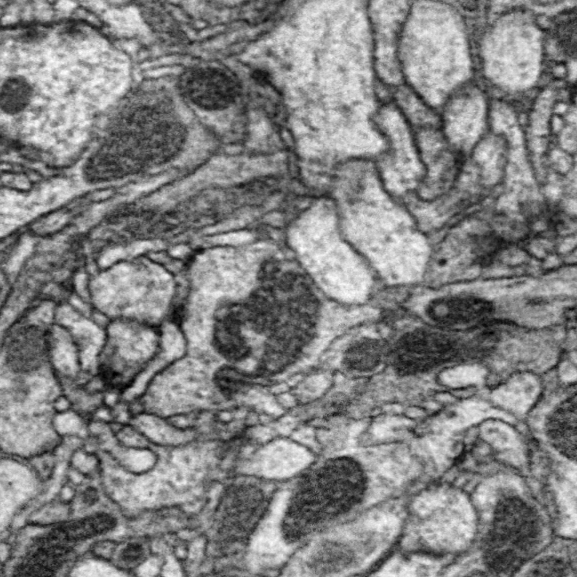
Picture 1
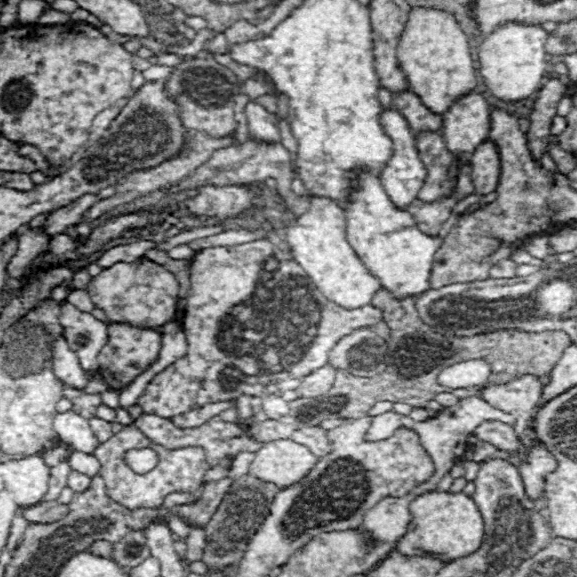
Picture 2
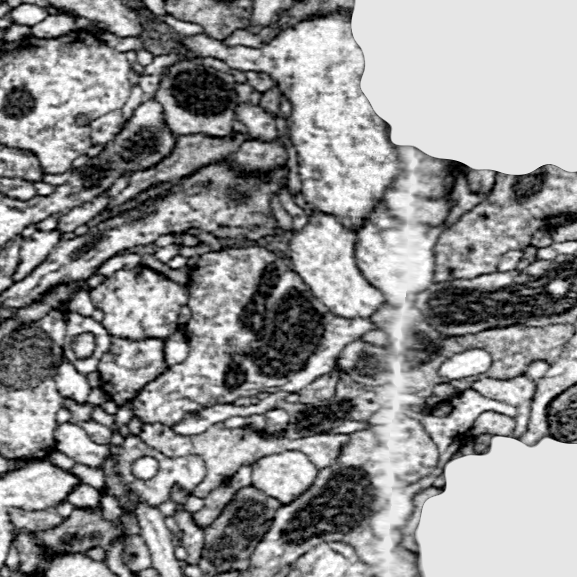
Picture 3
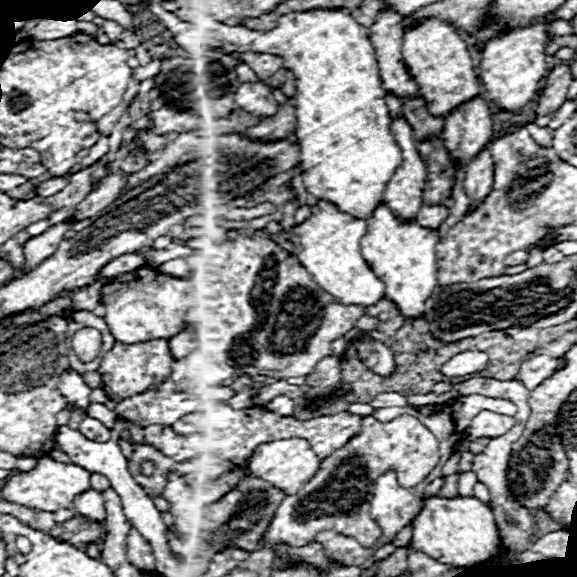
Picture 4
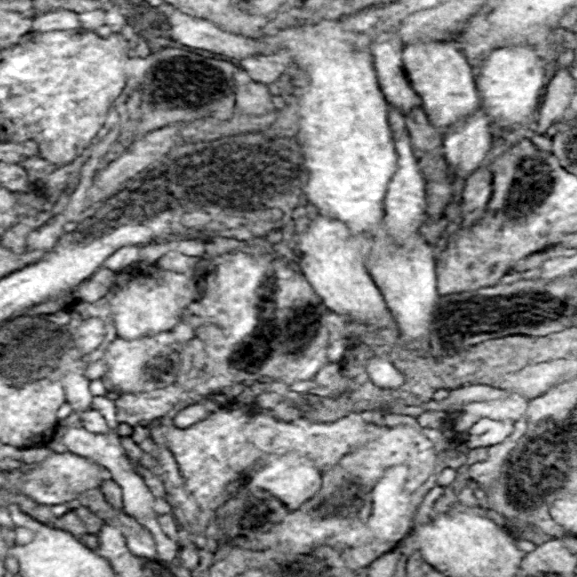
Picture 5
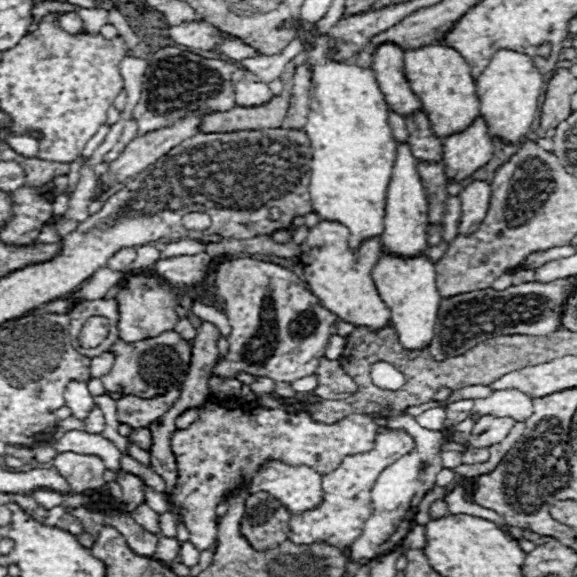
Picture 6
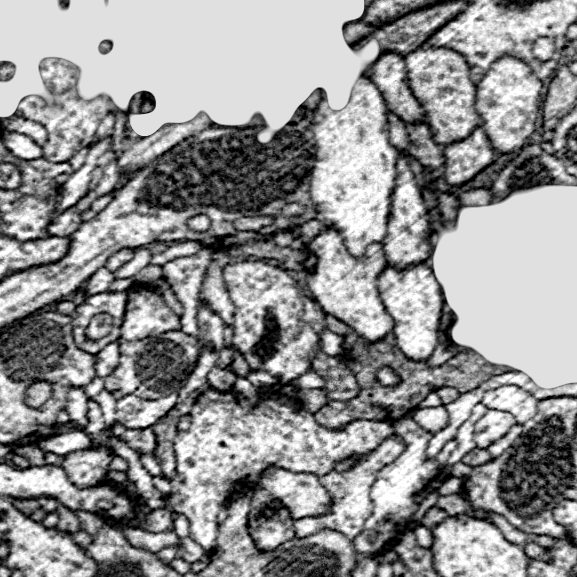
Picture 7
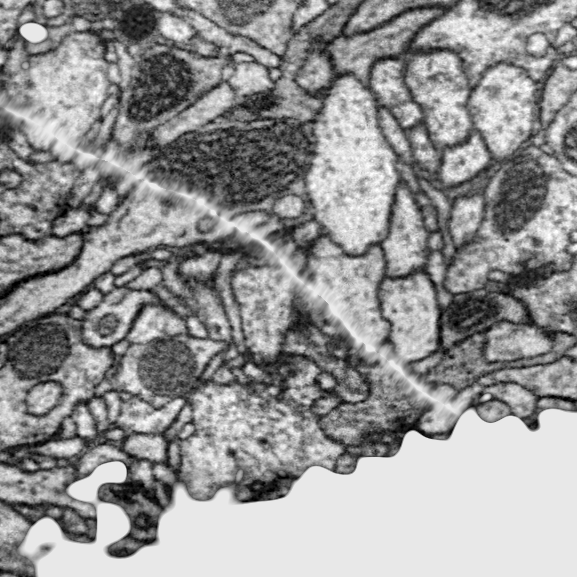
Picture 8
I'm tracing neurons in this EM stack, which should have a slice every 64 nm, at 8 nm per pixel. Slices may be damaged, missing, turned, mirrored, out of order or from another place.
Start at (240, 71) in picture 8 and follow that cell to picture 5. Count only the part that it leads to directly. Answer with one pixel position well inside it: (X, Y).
(255, 98)

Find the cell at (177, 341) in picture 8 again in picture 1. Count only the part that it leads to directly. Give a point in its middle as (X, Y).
(130, 346)

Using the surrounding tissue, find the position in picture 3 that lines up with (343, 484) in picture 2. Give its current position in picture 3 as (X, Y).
(343, 492)

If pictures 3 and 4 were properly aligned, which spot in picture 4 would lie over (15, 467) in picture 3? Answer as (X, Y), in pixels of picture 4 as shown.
(16, 467)

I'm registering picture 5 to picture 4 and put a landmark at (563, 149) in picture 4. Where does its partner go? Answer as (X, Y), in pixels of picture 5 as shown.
(563, 157)

